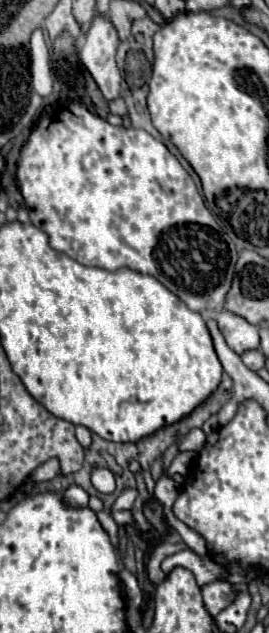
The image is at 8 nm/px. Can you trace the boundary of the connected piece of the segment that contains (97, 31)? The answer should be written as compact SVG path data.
M95 16L89 32L85 34L85 42L79 50L79 56L107 102L119 98L121 90L121 74L115 64L117 46L119 38L111 22L103 16Z

